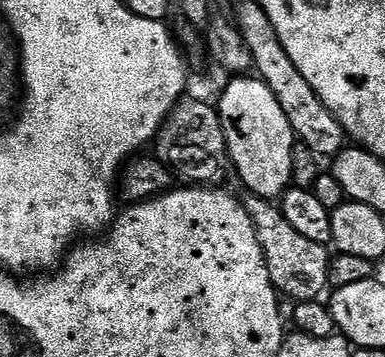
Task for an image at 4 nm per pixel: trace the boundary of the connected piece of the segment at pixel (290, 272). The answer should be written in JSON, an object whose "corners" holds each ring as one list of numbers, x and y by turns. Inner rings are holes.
{"corners":[[249,197,244,200,247,213,255,225,255,233,259,237,259,245,263,249,265,264,273,286,282,296,292,301,313,301,321,290,329,287,329,261,331,251,326,244,310,241,301,236,283,217,280,206,276,202]]}

